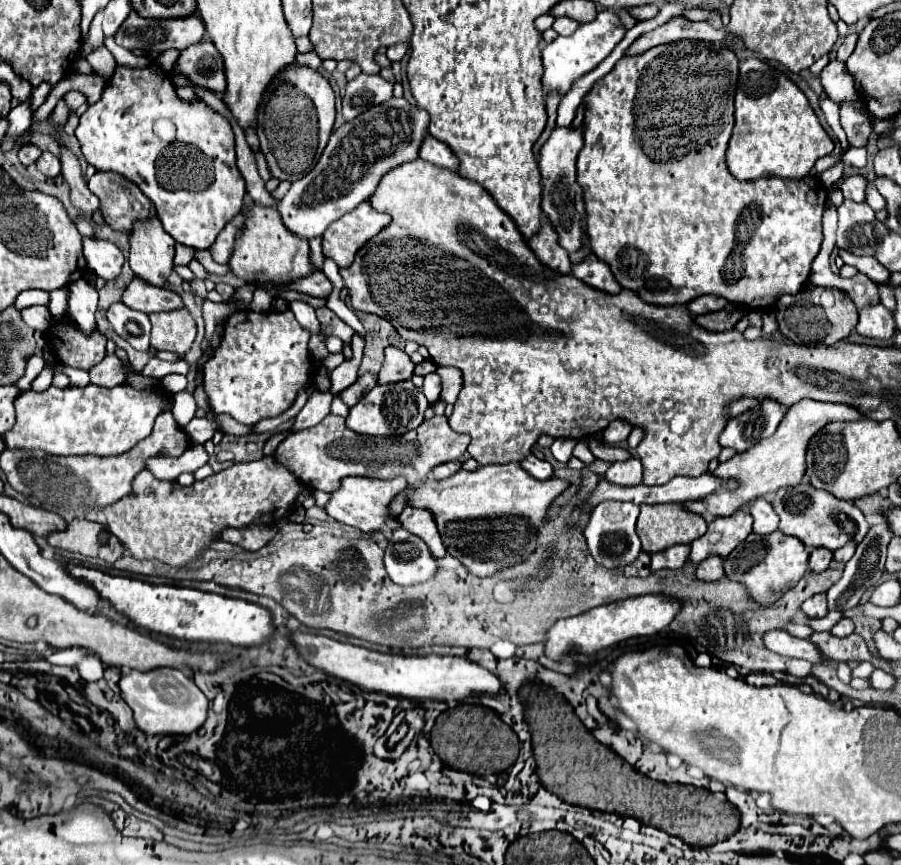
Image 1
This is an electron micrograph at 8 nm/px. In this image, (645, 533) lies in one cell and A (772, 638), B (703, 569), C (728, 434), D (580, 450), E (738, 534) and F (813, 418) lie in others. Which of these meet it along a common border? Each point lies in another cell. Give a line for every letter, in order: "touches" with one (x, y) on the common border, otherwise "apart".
A: apart
B: apart
C: apart
D: apart
E: touches (702, 534)
F: touches (693, 513)

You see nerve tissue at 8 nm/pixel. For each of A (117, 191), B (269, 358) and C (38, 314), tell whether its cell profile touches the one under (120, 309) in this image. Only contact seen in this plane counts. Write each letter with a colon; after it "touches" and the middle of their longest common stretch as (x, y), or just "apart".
A: apart
B: apart
C: apart

